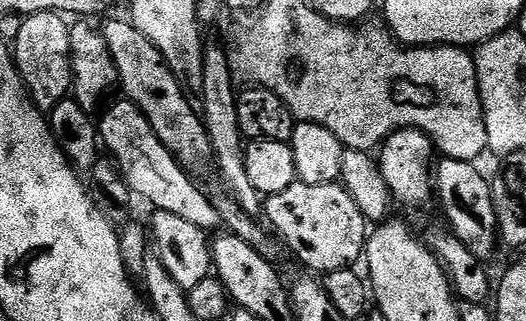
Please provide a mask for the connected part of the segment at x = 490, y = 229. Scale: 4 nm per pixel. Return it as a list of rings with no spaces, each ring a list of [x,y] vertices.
[[[445,158],[439,159],[439,164],[437,161],[436,167],[433,169],[432,172],[432,188],[433,191],[436,193],[436,200],[438,196],[438,200],[442,203],[442,212],[446,215],[446,220],[450,225],[448,225],[449,231],[458,239],[460,242],[464,242],[464,246],[468,250],[472,250],[472,254],[476,254],[476,258],[483,262],[489,261],[489,256],[494,252],[494,244],[496,248],[496,241],[498,240],[498,219],[496,218],[496,210],[494,209],[494,194],[492,191],[492,184],[491,181],[488,179],[485,180],[484,177],[481,176],[480,173],[474,169],[475,165],[468,160],[448,160]]]

